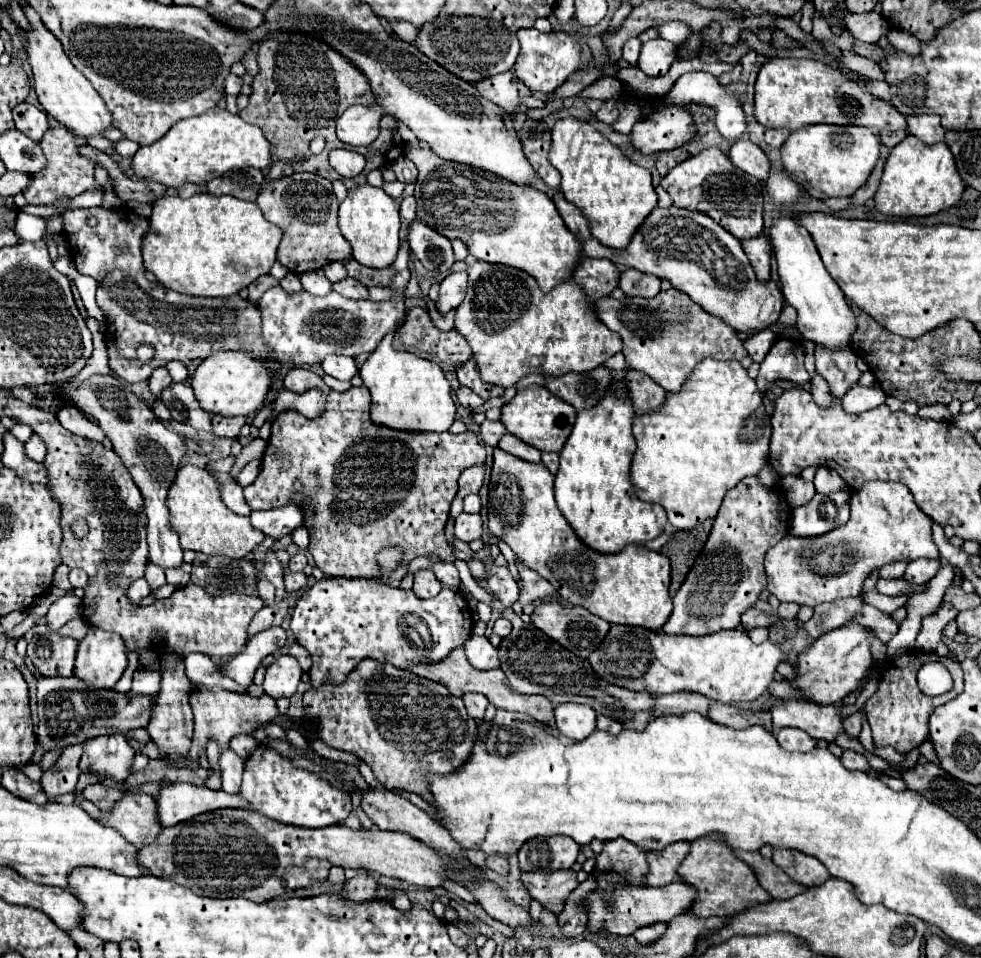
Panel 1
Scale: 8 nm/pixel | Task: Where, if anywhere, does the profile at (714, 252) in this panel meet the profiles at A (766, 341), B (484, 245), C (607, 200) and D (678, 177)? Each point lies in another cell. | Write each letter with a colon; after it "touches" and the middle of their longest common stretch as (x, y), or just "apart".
A: touches (764, 328)
B: touches (567, 226)
C: touches (589, 224)
D: touches (711, 219)

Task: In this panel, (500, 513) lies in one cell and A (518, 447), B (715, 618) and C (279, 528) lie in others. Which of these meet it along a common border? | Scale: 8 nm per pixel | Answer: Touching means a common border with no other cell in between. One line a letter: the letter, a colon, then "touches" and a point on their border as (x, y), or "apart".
A: touches (517, 456)
B: touches (671, 613)
C: apart

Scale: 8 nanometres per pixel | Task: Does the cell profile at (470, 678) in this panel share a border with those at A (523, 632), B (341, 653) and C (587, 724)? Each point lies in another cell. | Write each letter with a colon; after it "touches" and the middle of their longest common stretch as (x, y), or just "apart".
A: touches (523, 693)
B: touches (434, 661)
C: touches (554, 715)

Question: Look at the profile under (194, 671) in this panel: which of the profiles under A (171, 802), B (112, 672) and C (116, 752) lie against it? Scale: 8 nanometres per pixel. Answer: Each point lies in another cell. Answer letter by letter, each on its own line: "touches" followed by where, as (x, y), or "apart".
A: apart
B: apart
C: apart

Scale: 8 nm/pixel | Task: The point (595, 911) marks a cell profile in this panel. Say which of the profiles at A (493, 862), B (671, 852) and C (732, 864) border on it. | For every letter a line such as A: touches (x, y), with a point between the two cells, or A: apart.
A: apart
B: touches (662, 885)
C: touches (692, 888)

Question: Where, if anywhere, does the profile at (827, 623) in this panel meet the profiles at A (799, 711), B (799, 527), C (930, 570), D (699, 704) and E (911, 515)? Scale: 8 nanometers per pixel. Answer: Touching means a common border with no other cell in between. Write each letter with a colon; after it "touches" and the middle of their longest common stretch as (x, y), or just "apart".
A: apart
B: apart
C: apart
D: apart
E: touches (837, 599)

